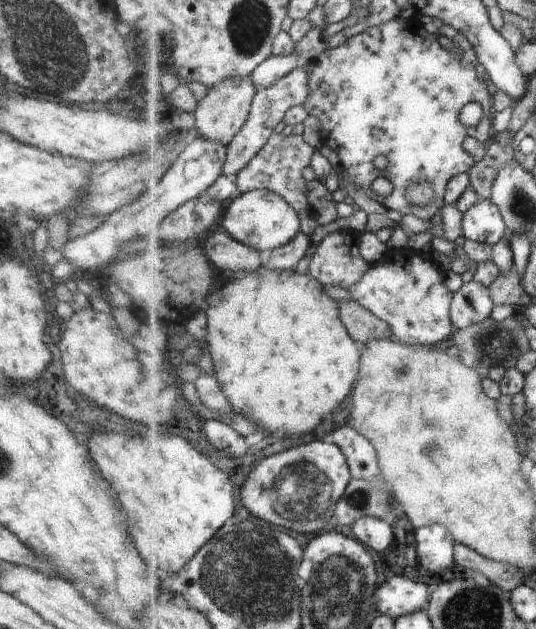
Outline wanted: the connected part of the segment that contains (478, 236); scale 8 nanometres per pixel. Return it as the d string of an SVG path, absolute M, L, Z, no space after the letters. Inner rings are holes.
M493 198L481 200L466 212L464 234L467 239L496 245L506 236L506 230L505 215Z

